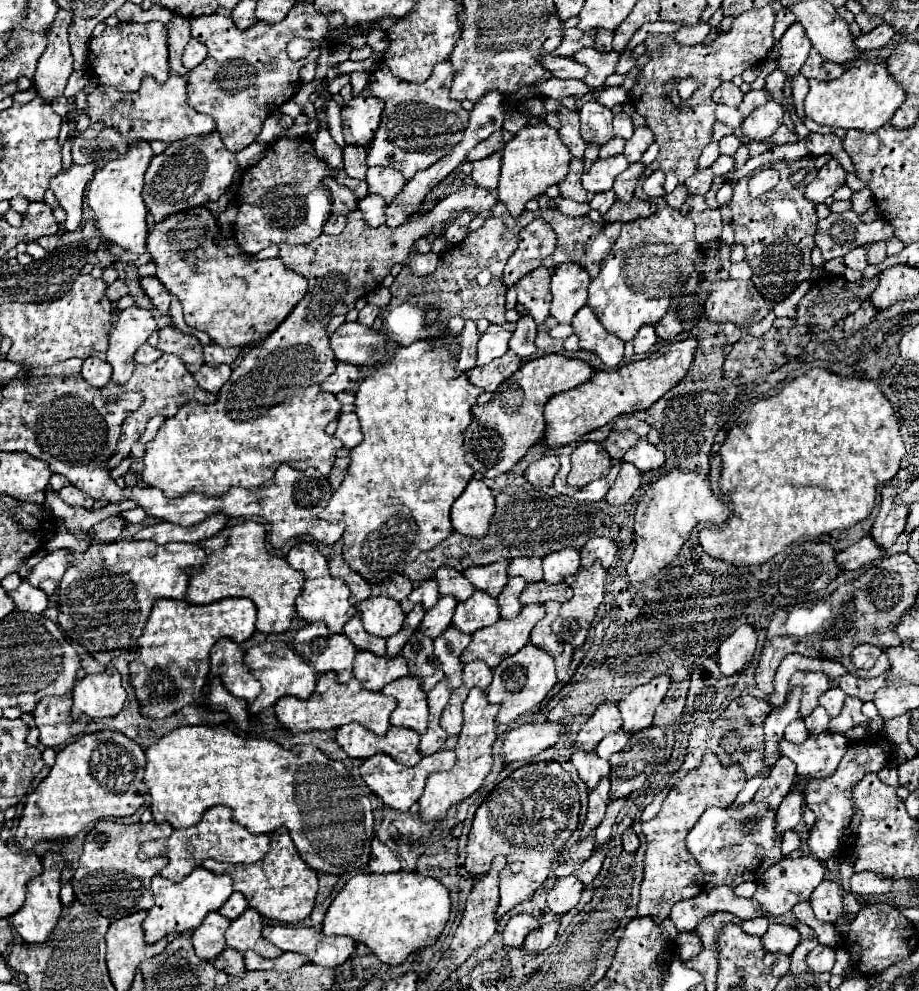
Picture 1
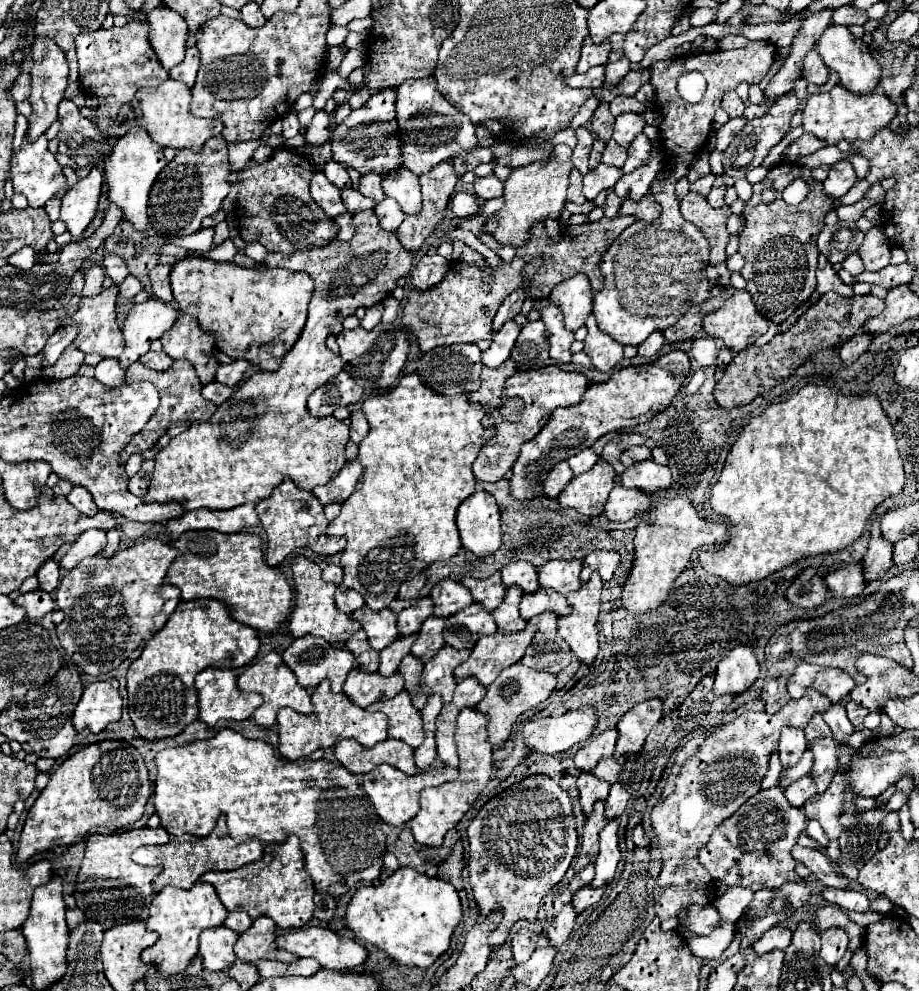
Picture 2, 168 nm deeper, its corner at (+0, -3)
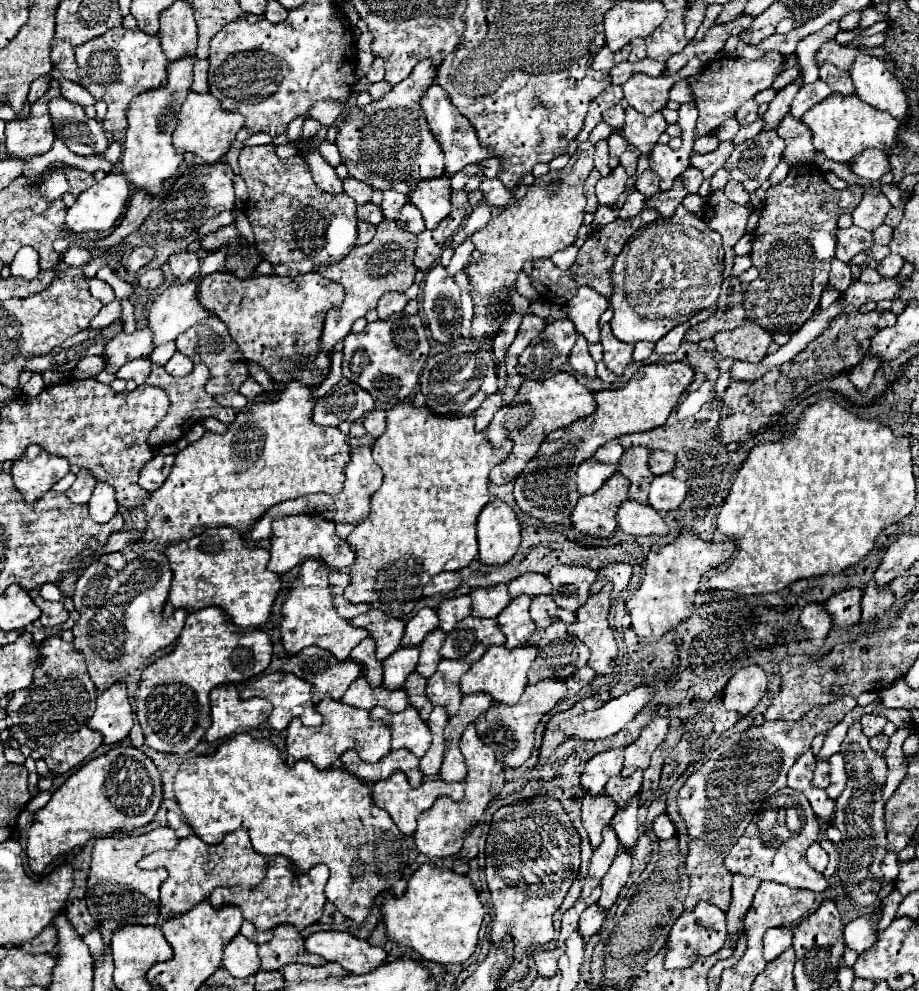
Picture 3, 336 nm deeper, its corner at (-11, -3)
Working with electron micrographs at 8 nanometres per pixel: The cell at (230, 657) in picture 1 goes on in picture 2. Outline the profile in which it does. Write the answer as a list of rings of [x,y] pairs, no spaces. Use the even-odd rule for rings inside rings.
[[[201,671],[195,679],[195,687],[199,693],[198,719],[209,727],[213,727],[221,719],[243,721],[251,717],[263,701],[261,695],[245,691],[241,693],[237,689],[237,679],[233,671]]]

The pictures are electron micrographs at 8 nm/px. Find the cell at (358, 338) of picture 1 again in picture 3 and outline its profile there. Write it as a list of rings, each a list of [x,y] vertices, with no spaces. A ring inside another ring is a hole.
[[[404,313],[392,315],[388,321],[368,323],[362,333],[350,333],[344,339],[344,367],[342,373],[366,389],[376,401],[396,405],[406,401],[418,385],[420,369],[428,357],[428,335],[420,317],[406,317]]]

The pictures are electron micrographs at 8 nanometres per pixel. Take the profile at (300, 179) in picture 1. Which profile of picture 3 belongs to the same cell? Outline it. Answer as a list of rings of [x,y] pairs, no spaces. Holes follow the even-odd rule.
[[[274,145],[264,147],[244,147],[240,151],[240,175],[248,185],[248,207],[246,217],[250,219],[254,231],[254,247],[274,267],[276,275],[294,277],[300,273],[314,271],[316,263],[334,263],[344,259],[348,251],[356,245],[357,204],[345,192],[339,195],[324,193],[312,179],[306,159],[298,153],[290,159],[280,159],[274,153]]]

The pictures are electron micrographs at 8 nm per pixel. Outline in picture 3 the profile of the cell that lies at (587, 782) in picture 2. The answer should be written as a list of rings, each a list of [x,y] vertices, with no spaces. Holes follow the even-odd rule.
[[[604,793],[586,795],[582,799],[582,821],[594,849],[602,843],[602,829],[606,823],[612,821],[616,811],[618,811],[618,805]]]

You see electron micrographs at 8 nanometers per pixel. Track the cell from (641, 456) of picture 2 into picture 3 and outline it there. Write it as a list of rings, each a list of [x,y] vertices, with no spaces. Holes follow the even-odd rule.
[[[652,451],[650,459],[648,459],[650,471],[654,475],[670,473],[674,469],[674,463],[676,463],[676,455],[672,455],[672,461],[670,461],[670,453],[666,453],[666,451]]]

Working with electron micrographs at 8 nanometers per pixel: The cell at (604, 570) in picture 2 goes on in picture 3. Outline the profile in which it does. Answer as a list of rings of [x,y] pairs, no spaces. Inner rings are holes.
[[[608,563],[598,571],[598,579],[592,585],[592,593],[600,591],[604,583],[612,583],[614,591],[622,591],[628,587],[630,577],[632,577],[632,565],[630,563]]]

